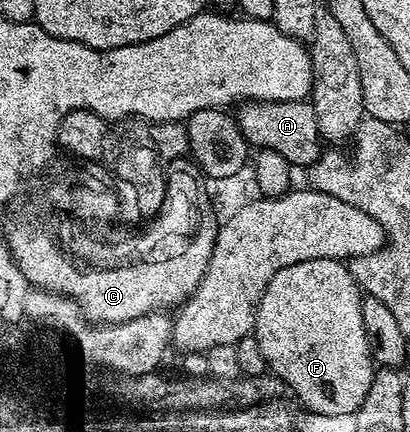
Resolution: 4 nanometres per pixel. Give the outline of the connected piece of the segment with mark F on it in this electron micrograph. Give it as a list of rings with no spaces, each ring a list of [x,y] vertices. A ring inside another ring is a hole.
[[[310,260],[309,262],[301,262],[294,264],[288,268],[282,268],[272,280],[267,284],[265,294],[259,299],[259,311],[255,313],[255,330],[253,335],[259,340],[261,352],[266,360],[266,367],[272,373],[279,376],[284,381],[286,387],[291,392],[295,391],[294,399],[300,405],[304,404],[308,408],[308,413],[317,416],[332,416],[333,414],[354,414],[361,407],[365,400],[367,392],[369,392],[370,384],[374,380],[377,368],[371,358],[369,350],[369,342],[365,334],[365,326],[361,322],[361,289],[356,284],[355,279],[351,277],[351,269],[346,263],[338,260]]]

